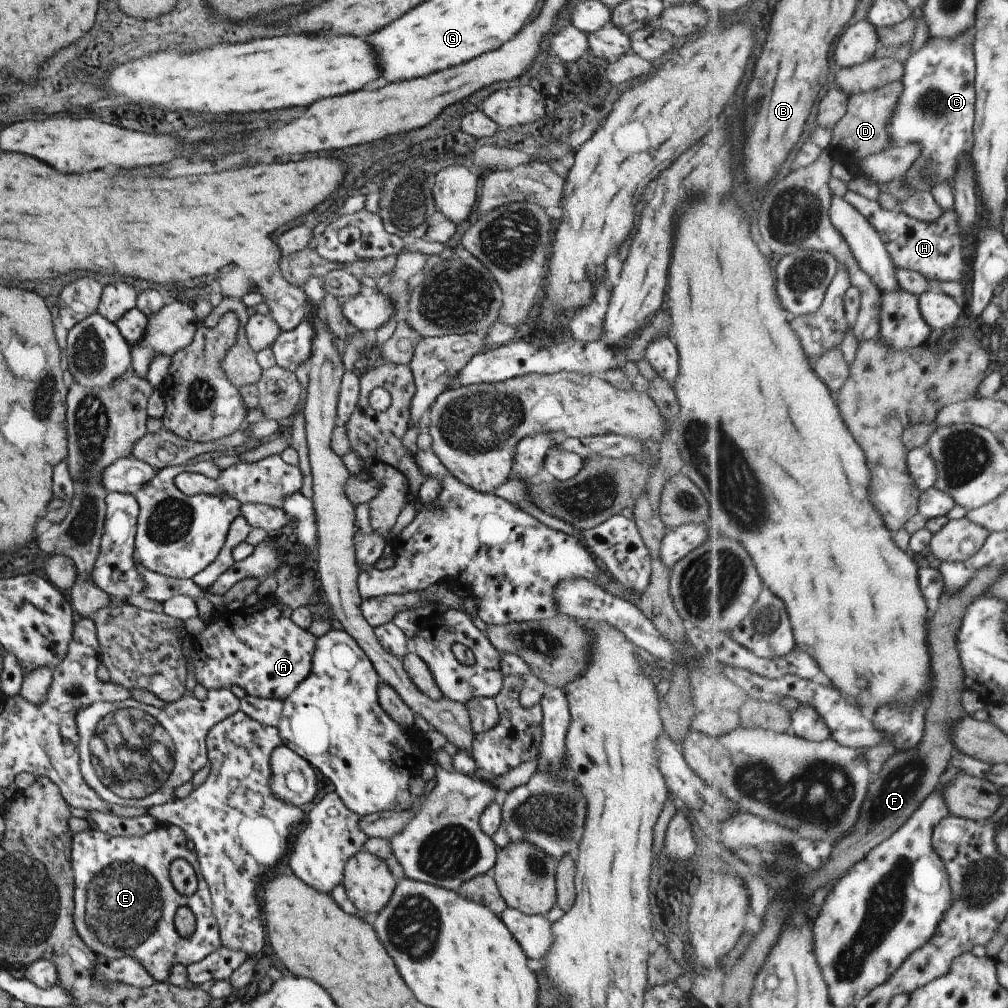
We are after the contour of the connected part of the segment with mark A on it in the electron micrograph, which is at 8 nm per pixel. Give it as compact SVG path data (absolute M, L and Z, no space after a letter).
M271 597L239 610L220 609L200 634L190 634L197 682L208 690L237 684L248 695L285 701L310 674L316 644L316 636L292 622L292 612Z

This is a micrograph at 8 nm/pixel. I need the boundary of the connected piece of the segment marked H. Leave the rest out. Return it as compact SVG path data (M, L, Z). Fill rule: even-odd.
M851 189L845 195L845 199L854 204L876 226L898 267L924 273L930 281L963 283L966 281L965 276L969 269L957 210L950 210L936 222L924 222L912 219L900 207L890 212L882 208L878 200L870 200Z

